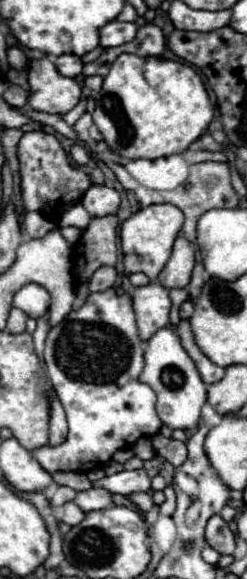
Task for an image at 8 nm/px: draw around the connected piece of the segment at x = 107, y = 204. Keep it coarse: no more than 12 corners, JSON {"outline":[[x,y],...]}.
{"outline":[[92,185],[82,205],[92,217],[116,213],[120,195],[106,185]]}

